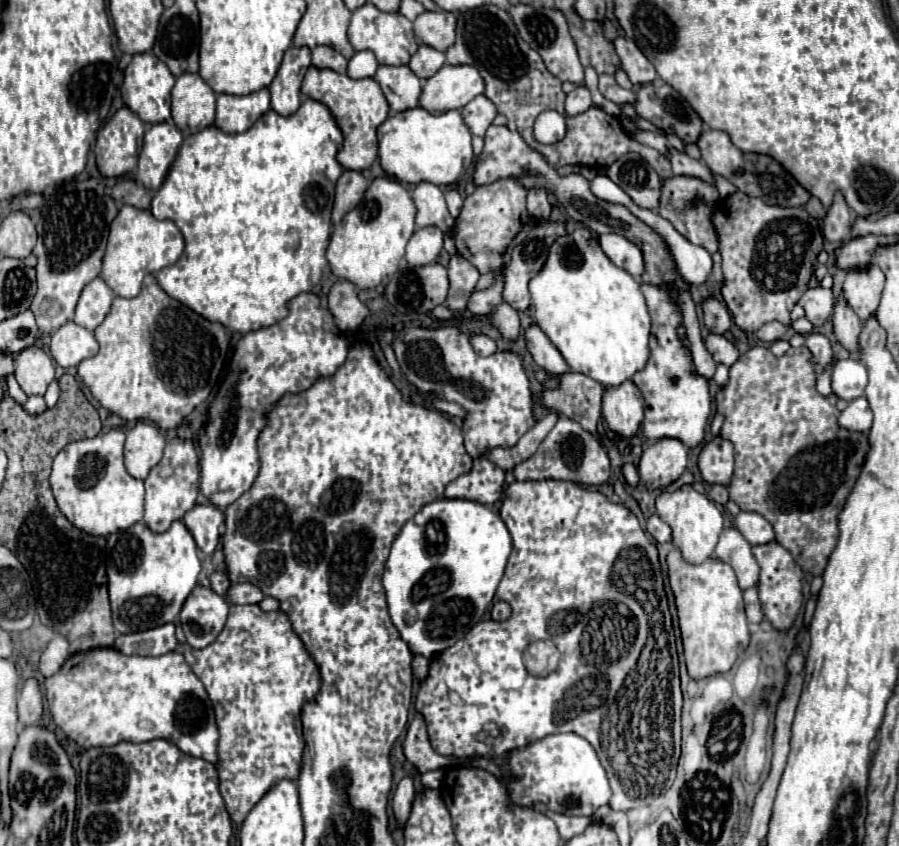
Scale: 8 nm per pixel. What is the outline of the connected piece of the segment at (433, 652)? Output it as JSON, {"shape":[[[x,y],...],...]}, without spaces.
{"shape":[[[434,500],[402,526],[386,561],[384,590],[390,618],[414,654],[436,658],[480,622],[510,552],[512,538],[502,518],[472,500]]]}

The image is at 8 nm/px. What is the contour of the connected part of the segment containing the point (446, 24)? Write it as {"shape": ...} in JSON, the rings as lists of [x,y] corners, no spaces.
{"shape":[[[424,10],[412,24],[416,38],[420,38],[424,44],[446,52],[448,46],[454,44],[454,28],[456,28],[456,16],[452,12],[444,10]]]}

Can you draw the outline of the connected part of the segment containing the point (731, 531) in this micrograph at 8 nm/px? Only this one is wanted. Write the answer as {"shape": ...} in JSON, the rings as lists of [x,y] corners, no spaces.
{"shape":[[[734,526],[722,530],[720,540],[716,544],[716,558],[734,568],[742,590],[754,586],[758,582],[760,566],[752,554],[752,546]]]}

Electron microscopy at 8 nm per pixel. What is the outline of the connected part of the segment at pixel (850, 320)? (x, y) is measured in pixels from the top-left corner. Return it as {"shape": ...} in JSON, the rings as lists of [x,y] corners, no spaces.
{"shape":[[[842,292],[834,296],[834,308],[832,308],[832,324],[834,324],[834,336],[836,340],[850,352],[858,354],[858,334],[860,334],[860,318],[850,310],[850,304],[846,298],[842,298]]]}

